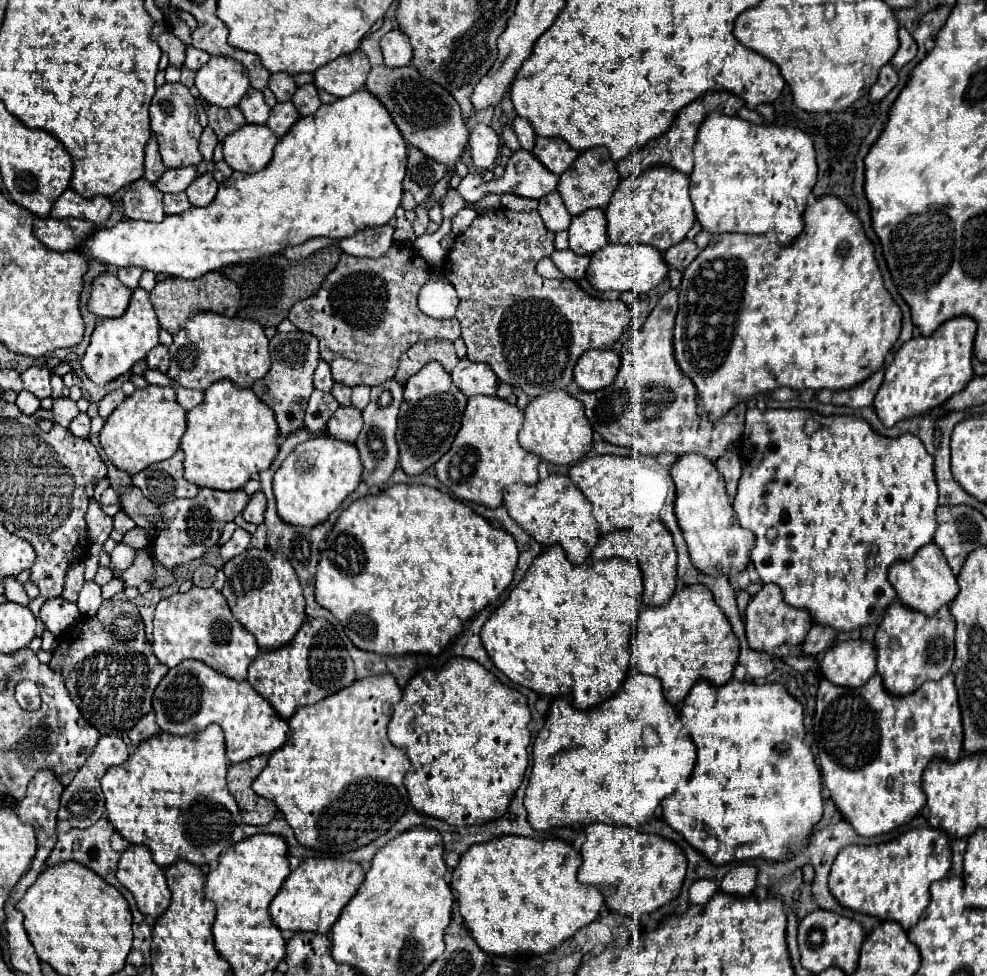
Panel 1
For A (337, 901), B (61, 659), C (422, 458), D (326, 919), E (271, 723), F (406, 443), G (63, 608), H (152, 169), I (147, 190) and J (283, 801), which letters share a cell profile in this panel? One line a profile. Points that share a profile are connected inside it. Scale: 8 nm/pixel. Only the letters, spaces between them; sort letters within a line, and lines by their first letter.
A D
B
C F
E
G
H
I
J

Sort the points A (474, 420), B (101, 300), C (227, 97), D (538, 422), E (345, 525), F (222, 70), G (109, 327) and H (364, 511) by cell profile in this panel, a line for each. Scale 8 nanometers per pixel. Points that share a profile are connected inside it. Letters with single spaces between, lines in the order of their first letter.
A
B
C F
D
E H
G

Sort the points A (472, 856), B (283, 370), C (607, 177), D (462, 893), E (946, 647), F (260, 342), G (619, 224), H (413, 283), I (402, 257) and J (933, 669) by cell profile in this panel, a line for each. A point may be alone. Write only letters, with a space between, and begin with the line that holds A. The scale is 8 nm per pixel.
A D
B
C
E J
F
G
H I

